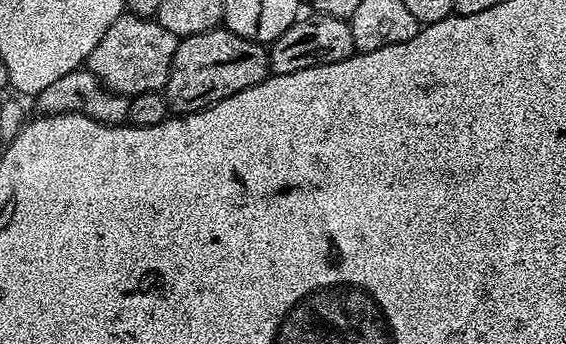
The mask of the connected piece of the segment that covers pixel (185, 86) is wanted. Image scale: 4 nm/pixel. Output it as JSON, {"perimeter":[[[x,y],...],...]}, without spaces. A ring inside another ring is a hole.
{"perimeter":[[[223,26],[211,28],[202,34],[185,36],[177,43],[166,89],[168,106],[176,114],[201,112],[222,98],[230,98],[230,94],[258,86],[269,75],[265,45],[242,38]]]}

